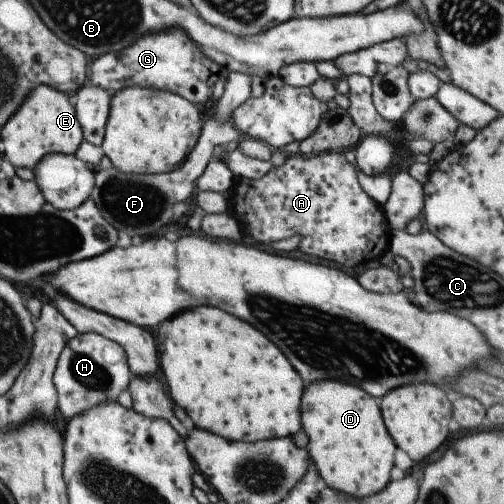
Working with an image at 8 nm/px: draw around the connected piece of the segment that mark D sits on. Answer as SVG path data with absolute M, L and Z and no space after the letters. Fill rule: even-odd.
M319 380L319 384L305 386L301 428L307 434L308 457L329 488L363 499L389 482L395 444L381 418L377 402L357 386L337 380Z

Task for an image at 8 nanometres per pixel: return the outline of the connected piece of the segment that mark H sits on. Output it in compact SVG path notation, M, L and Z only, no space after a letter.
M77 333L65 343L52 372L59 416L71 418L95 404L115 401L119 392L127 388L131 375L125 351L119 344L97 333Z

